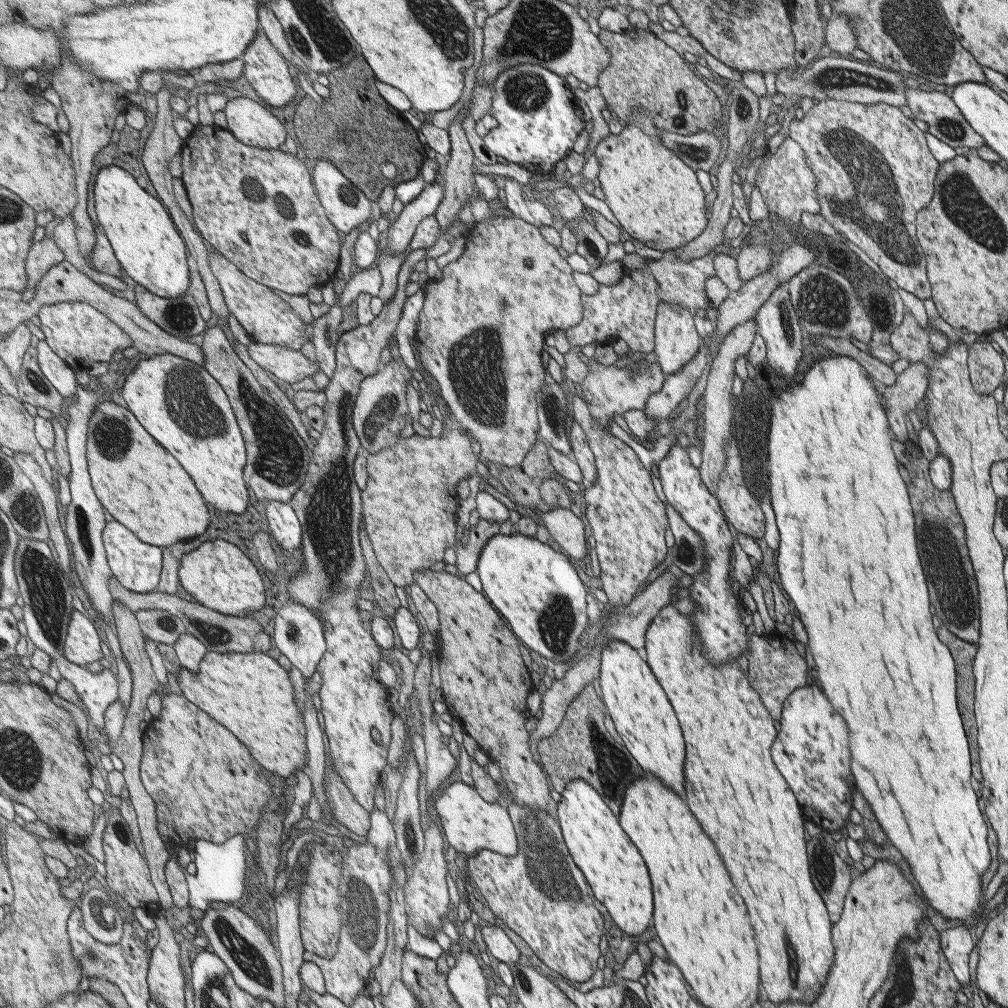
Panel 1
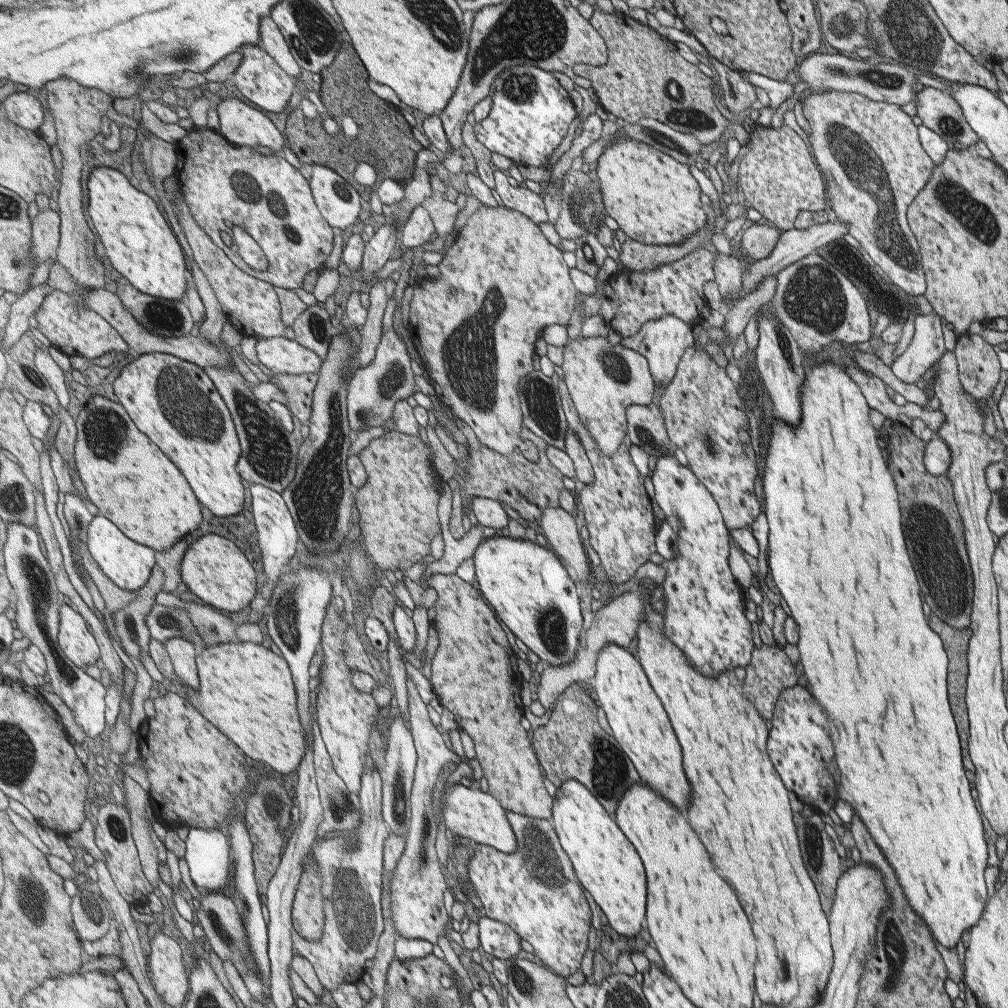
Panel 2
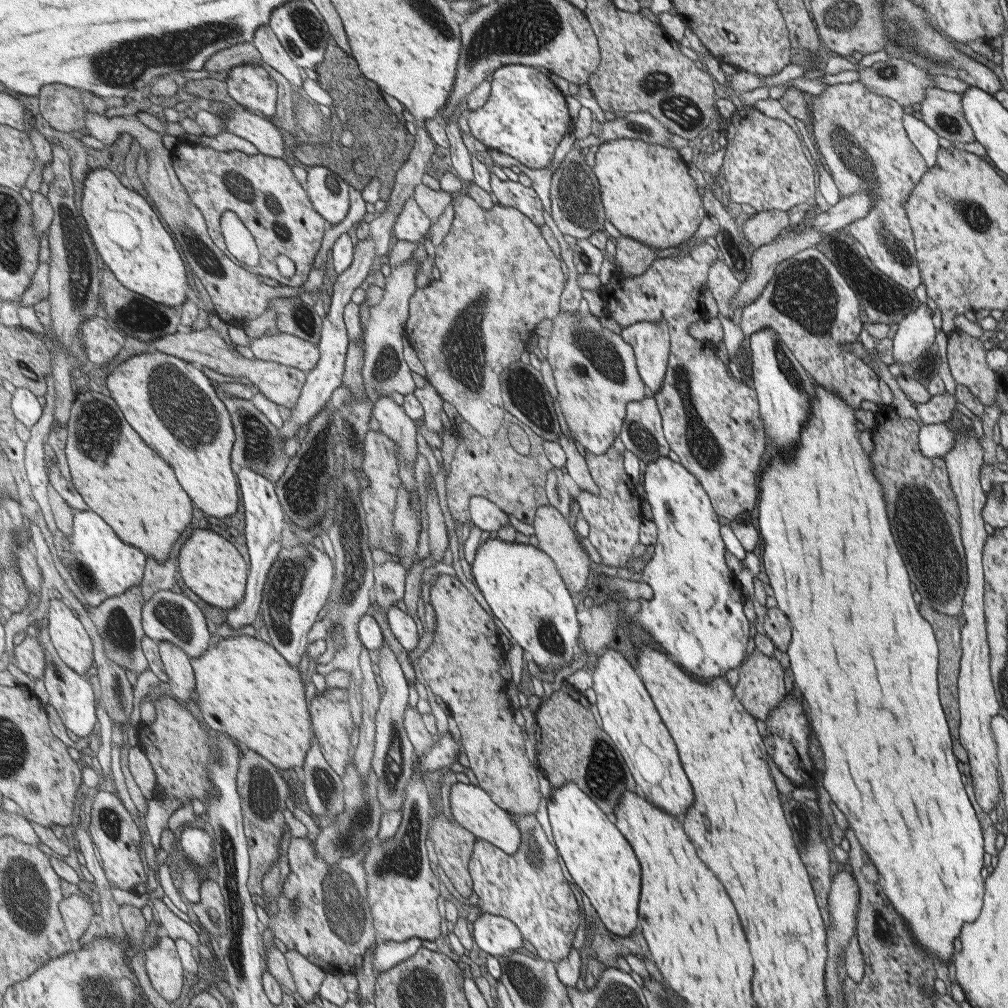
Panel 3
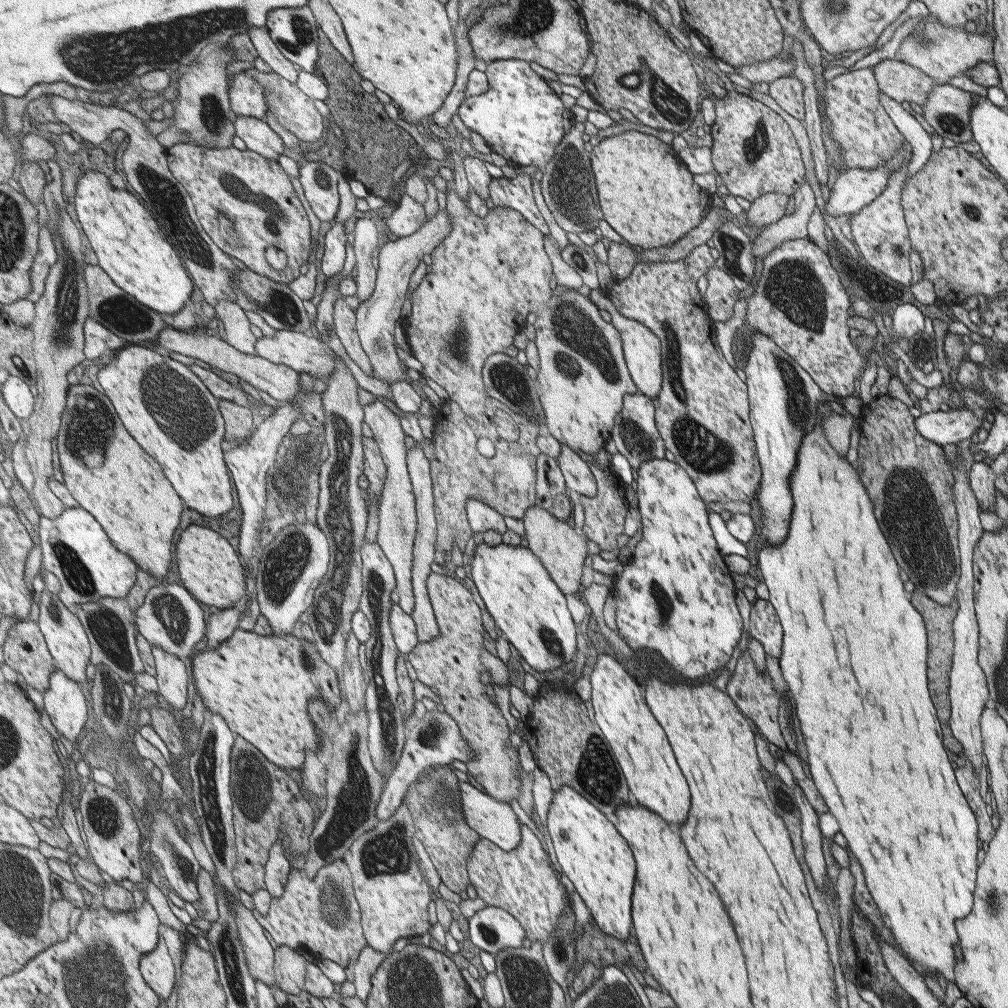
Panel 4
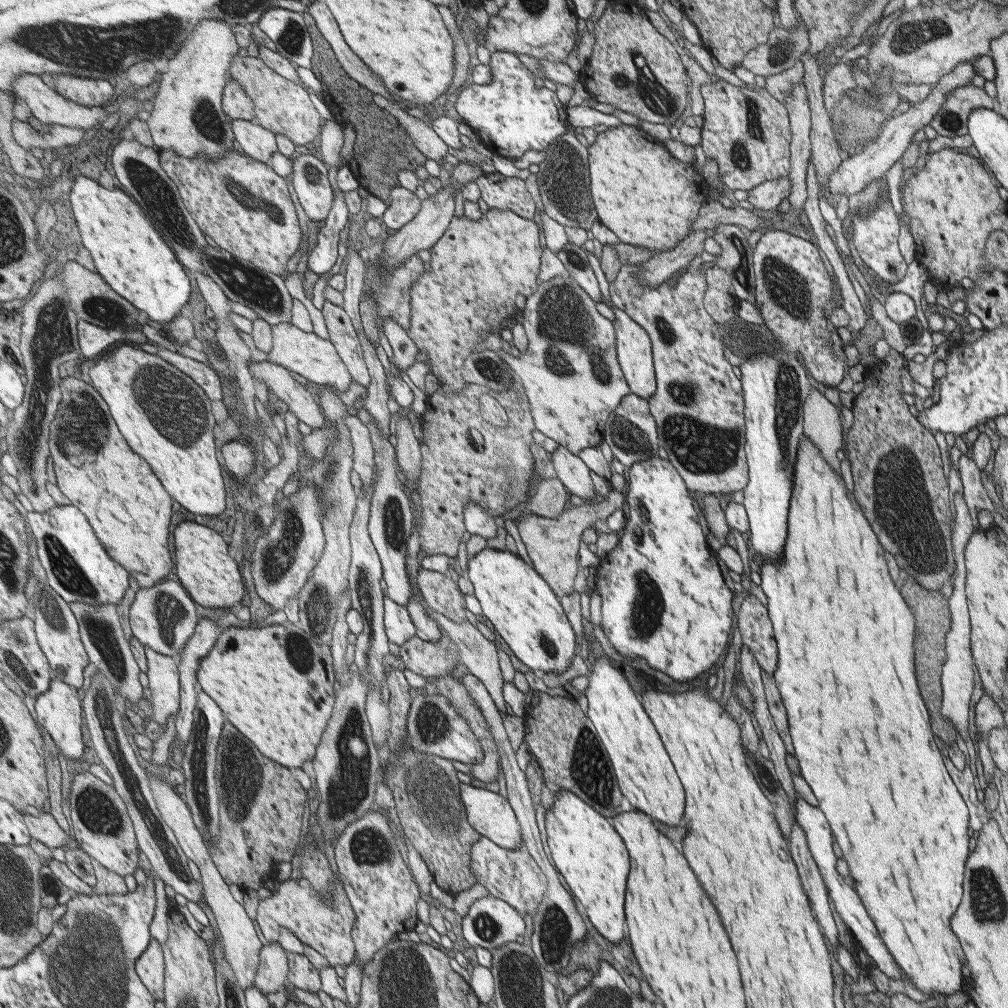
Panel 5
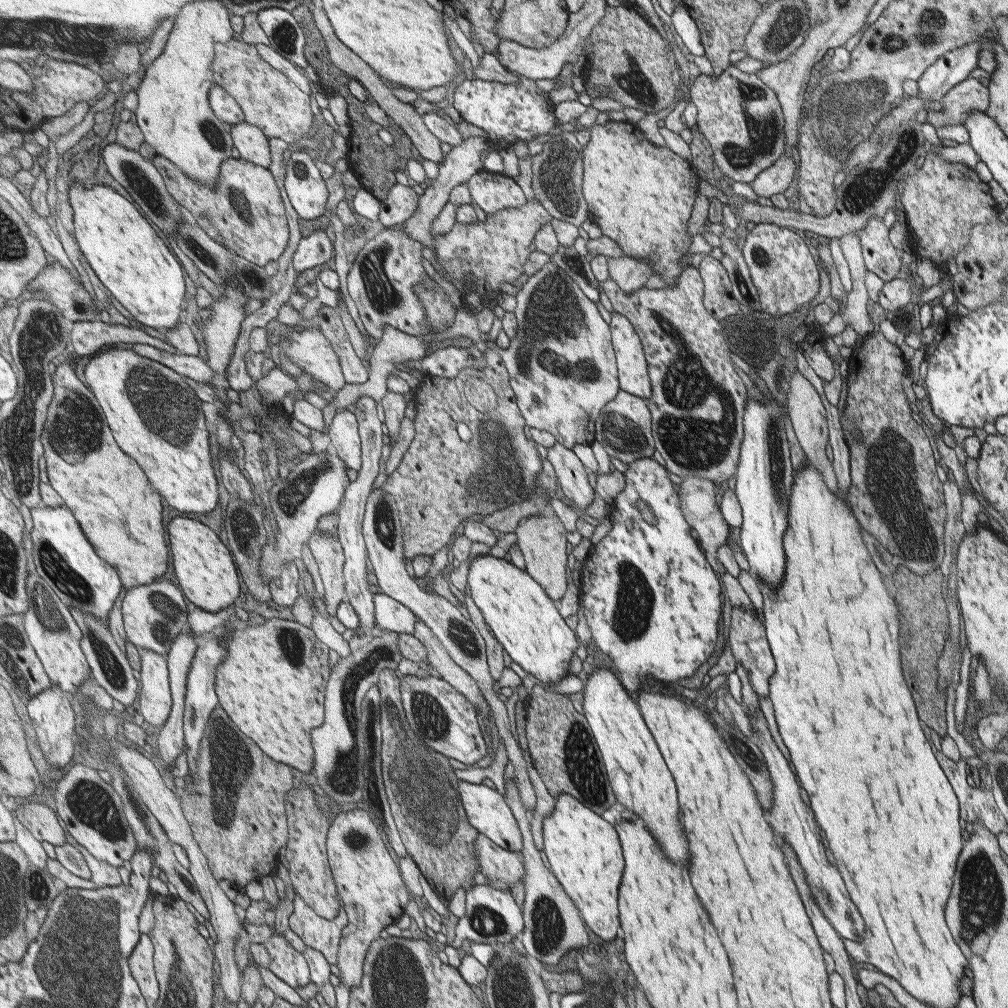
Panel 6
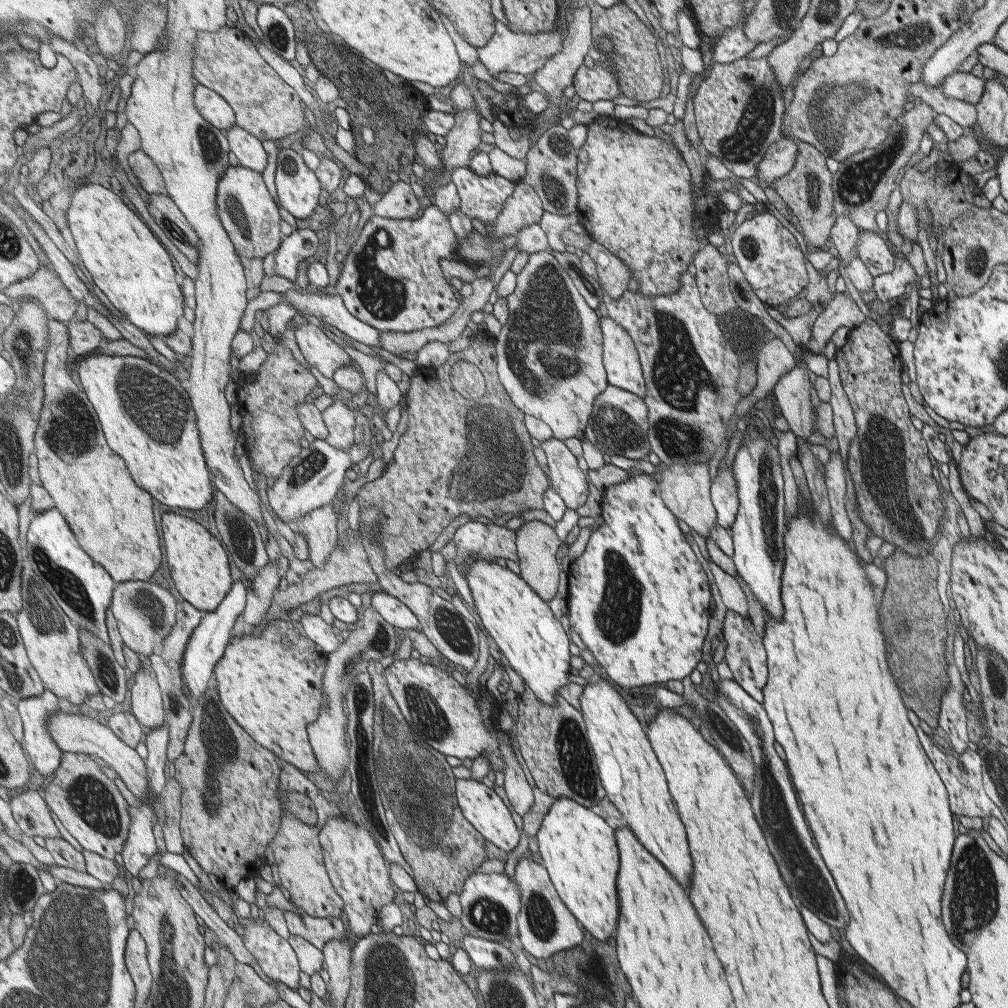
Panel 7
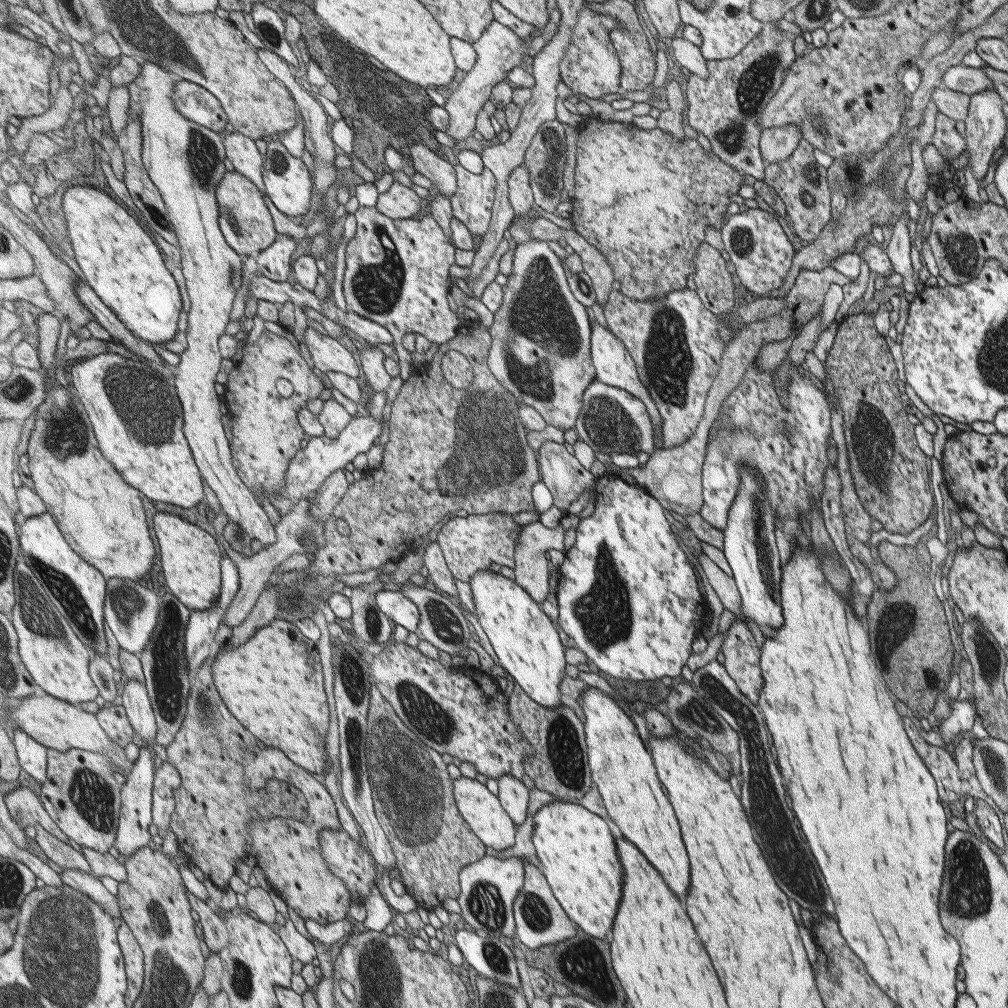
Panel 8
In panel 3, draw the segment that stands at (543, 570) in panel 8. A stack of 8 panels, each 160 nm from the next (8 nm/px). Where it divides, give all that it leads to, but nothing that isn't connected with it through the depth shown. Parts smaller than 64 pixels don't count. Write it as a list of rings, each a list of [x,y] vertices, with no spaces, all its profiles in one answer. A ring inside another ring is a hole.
[[[551,504],[541,506],[536,512],[536,519],[532,526],[535,530],[534,535],[538,539],[538,547],[554,558],[562,574],[565,586],[568,586],[573,592],[583,590],[587,580],[590,560],[563,513]]]

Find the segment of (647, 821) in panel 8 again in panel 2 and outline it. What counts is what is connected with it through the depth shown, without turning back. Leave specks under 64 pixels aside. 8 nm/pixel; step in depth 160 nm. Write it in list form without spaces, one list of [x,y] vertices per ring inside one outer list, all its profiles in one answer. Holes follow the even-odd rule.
[[[613,643],[603,645],[592,663],[596,670],[591,679],[591,690],[597,695],[597,706],[607,716],[613,738],[619,742],[623,754],[633,762],[639,778],[651,786],[651,790],[659,790],[663,798],[671,798],[671,802],[675,802],[675,806],[685,814],[691,790],[681,770],[681,750],[659,698],[641,670],[642,666],[629,652]]]

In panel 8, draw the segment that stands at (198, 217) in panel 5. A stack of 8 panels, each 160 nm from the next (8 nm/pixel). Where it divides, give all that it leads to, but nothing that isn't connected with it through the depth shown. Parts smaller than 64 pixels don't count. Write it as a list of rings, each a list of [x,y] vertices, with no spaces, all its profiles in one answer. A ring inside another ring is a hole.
[[[227,171],[218,186],[220,226],[228,243],[242,256],[255,257],[277,240],[277,228],[271,215],[269,202],[265,202],[263,191],[247,176]]]

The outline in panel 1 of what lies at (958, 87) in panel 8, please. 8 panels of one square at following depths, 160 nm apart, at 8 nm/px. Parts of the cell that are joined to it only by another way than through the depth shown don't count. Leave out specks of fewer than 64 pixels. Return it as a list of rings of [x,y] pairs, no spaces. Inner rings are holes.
[[[906,87],[904,90],[906,106],[911,114],[919,120],[927,133],[941,140],[951,148],[960,146],[964,151],[973,151],[984,144],[984,140],[969,126],[969,123],[963,118],[956,104],[951,100],[948,92],[923,91],[922,88],[911,89]]]

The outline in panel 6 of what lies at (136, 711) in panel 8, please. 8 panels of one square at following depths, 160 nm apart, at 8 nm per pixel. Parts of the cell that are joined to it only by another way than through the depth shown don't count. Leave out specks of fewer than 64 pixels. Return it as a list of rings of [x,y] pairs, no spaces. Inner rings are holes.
[[[140,649],[140,713],[155,726],[164,726],[172,713],[172,697],[168,658],[149,649]]]

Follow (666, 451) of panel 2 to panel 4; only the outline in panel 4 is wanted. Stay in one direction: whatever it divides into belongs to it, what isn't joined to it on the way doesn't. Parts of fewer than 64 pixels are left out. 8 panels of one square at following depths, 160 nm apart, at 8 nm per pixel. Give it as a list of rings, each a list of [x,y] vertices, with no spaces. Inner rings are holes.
[[[641,393],[625,394],[620,412],[613,418],[610,439],[617,452],[623,456],[631,468],[637,468],[643,462],[654,459],[665,459],[664,442],[660,438],[654,424],[654,406],[647,396]]]

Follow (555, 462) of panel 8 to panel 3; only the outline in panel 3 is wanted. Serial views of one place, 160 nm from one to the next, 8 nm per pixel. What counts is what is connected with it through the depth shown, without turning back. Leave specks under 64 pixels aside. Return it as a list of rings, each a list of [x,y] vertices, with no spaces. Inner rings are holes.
[[[562,435],[559,442],[562,444],[565,456],[564,472],[569,474],[582,492],[597,494],[597,485],[590,477],[584,457],[579,454],[573,441]]]

